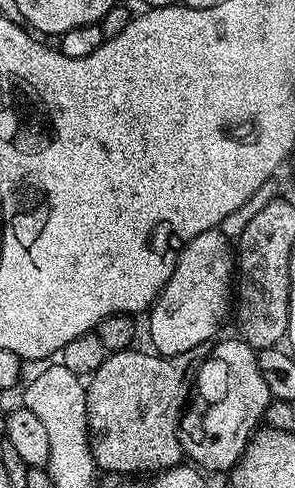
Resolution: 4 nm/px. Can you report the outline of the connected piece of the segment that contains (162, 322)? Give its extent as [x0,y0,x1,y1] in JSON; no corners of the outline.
[148,229,236,358]

